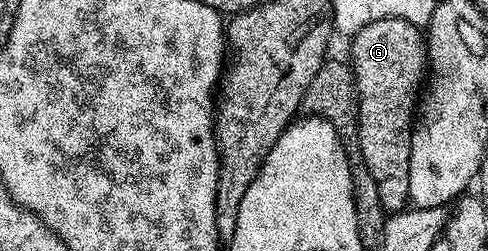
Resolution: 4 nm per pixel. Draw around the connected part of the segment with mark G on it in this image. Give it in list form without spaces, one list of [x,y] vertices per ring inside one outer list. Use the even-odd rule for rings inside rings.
[[[383,18],[366,24],[361,30],[351,35],[352,58],[350,65],[356,85],[356,117],[354,135],[360,145],[359,161],[370,168],[374,184],[378,184],[378,200],[382,200],[385,211],[399,212],[409,205],[410,199],[410,144],[414,115],[418,110],[418,95],[426,82],[428,65],[428,43],[426,34],[419,26],[401,18]]]

